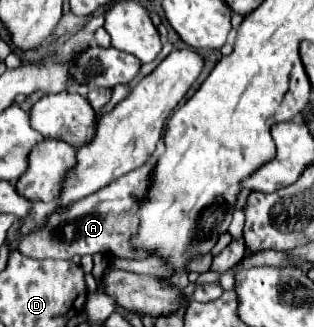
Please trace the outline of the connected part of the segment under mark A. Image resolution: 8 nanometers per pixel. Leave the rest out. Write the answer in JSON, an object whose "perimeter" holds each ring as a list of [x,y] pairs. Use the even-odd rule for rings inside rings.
{"perimeter":[[[148,161],[142,167],[126,173],[112,185],[100,189],[98,193],[70,203],[68,207],[56,209],[54,213],[50,213],[50,219],[46,219],[46,225],[42,229],[20,237],[18,251],[32,259],[72,259],[74,255],[94,253],[110,253],[122,259],[146,259],[146,251],[130,247],[130,237],[138,225],[138,205],[130,199],[130,195],[144,193],[152,169],[154,161]]]}

